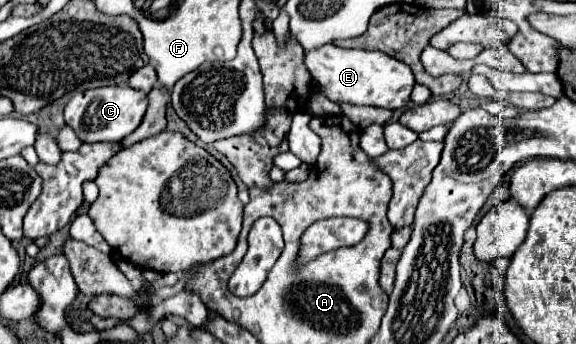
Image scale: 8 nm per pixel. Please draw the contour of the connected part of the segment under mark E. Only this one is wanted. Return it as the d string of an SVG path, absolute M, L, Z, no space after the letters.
M334 44L320 46L304 54L304 64L312 78L322 86L322 92L332 102L350 102L358 106L378 106L388 110L398 110L410 104L410 92L414 88L412 70L390 58L384 52L368 50L346 50Z

